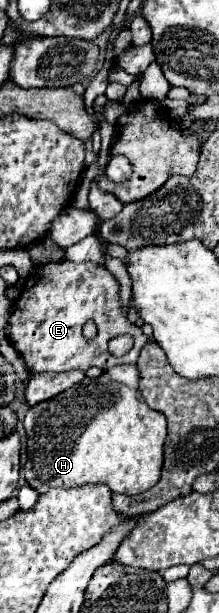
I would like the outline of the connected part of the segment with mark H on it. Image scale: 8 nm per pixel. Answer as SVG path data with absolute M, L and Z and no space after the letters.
M116 366L98 378L84 378L60 396L32 406L26 412L24 430L28 436L24 478L40 494L54 486L70 488L98 482L116 494L136 496L160 478L166 418L148 408L140 396L136 366Z

